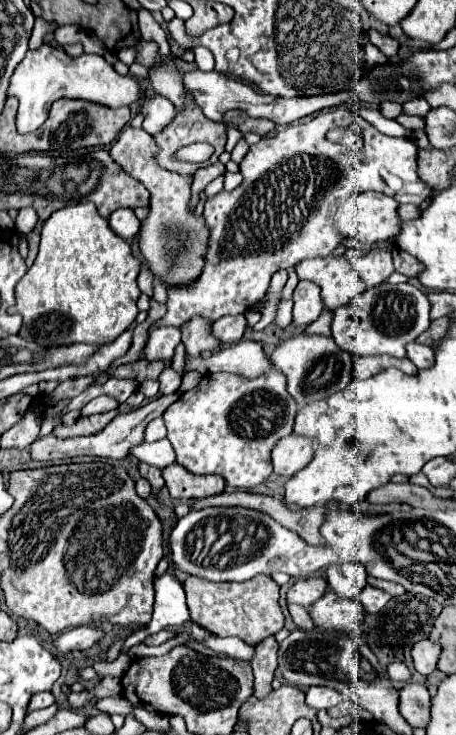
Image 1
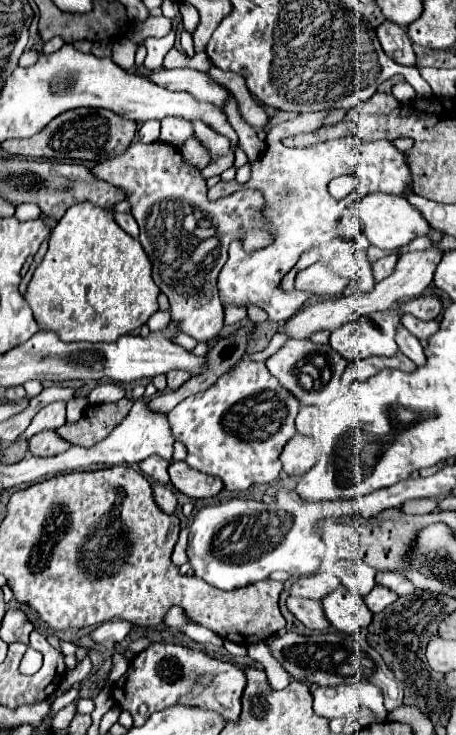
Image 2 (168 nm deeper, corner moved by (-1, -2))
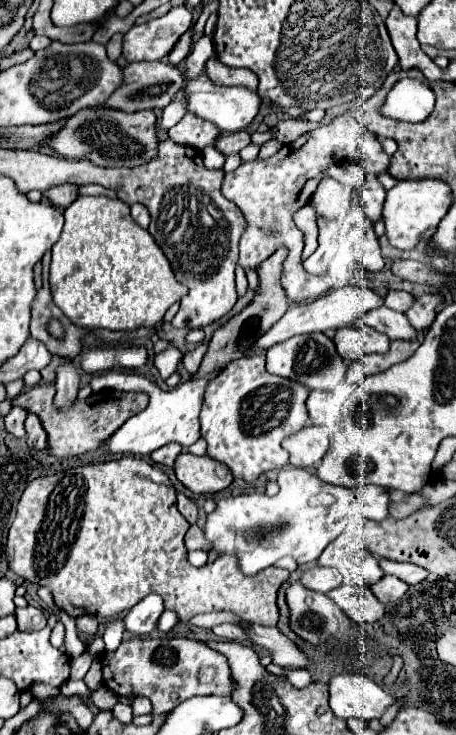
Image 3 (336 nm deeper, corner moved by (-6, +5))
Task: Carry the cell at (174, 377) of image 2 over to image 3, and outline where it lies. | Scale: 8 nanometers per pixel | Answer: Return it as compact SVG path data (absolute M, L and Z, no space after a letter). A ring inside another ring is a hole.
M207 342L199 344L195 350L191 350L191 352L187 352L187 354L183 356L183 366L185 366L185 370L187 370L189 374L193 374L193 372L199 368L199 362L201 362L201 358L205 356L205 352L207 352Z

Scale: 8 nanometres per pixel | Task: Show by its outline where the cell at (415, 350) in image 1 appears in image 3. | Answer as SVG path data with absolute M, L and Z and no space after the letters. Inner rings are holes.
M387 306L377 308L375 312L369 312L357 324L359 326L367 324L369 328L385 332L391 340L415 340L417 338L417 330L409 324L407 316L401 314L401 312L395 312L395 310L387 308Z

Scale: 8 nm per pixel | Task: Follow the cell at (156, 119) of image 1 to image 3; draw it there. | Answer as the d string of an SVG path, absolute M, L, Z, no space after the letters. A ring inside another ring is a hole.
M185 114L171 130L169 138L183 146L193 146L197 150L203 150L205 146L211 146L215 138L219 136L219 128L215 128L211 122Z

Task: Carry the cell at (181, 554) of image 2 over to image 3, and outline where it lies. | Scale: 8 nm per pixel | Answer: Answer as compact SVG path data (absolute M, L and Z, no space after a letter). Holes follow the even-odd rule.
M193 524L185 534L185 548L187 550L207 550L207 540L203 540L203 530Z

